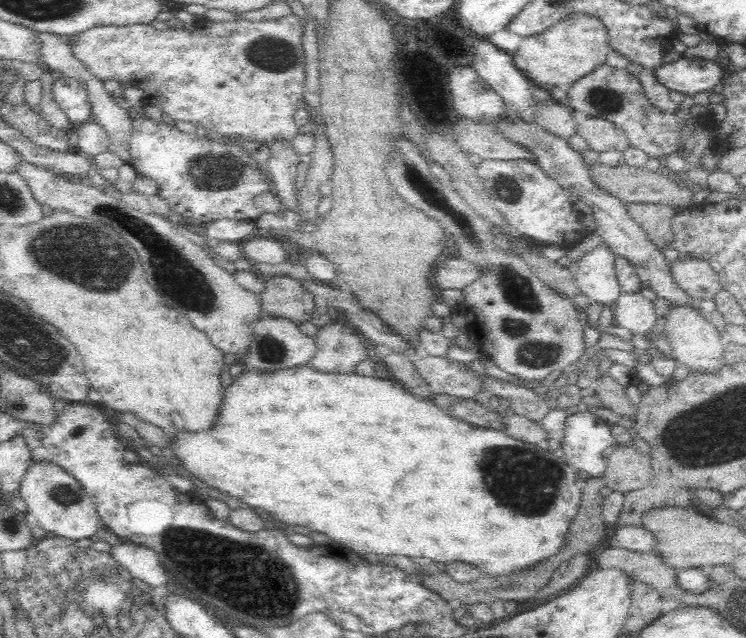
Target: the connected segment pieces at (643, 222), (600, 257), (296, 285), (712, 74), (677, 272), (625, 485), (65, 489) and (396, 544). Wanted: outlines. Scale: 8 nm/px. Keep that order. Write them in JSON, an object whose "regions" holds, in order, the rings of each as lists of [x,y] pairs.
{"regions":[[[[628,203],[629,217],[639,224],[650,242],[660,251],[673,246],[672,217],[675,209],[663,204]]],[[[606,244],[585,253],[573,273],[580,291],[591,304],[614,306],[622,294],[615,274],[615,258]]],[[[288,275],[274,276],[265,279],[265,290],[260,294],[263,313],[275,318],[290,320],[300,326],[311,320],[315,302],[311,293],[308,293],[298,280]]],[[[684,56],[672,64],[656,68],[655,75],[668,90],[676,90],[684,95],[711,91],[716,84],[724,83],[725,78],[722,68],[714,61],[697,61]]],[[[678,258],[670,264],[674,283],[690,296],[691,306],[698,308],[704,299],[714,299],[722,289],[719,274],[703,259]]],[[[616,444],[606,457],[606,470],[601,479],[611,491],[627,494],[646,486],[651,476],[649,455],[638,453],[628,444]]],[[[52,462],[32,463],[22,479],[18,494],[26,502],[27,512],[36,518],[38,527],[50,532],[54,537],[73,541],[89,539],[103,527],[91,496],[84,492],[71,473]]],[[[304,365],[304,366],[294,366],[292,368],[285,368],[275,371],[261,371],[261,370],[246,370],[244,368],[237,368],[234,372],[234,382],[224,390],[224,402],[220,406],[220,416],[218,416],[218,422],[206,430],[206,432],[180,432],[176,436],[171,437],[169,447],[164,450],[165,453],[172,453],[178,460],[180,460],[181,465],[184,470],[187,470],[192,476],[196,476],[198,480],[208,484],[210,488],[216,488],[220,492],[227,494],[227,498],[234,496],[237,500],[240,498],[244,506],[248,506],[251,509],[253,508],[263,508],[268,512],[275,515],[276,519],[279,519],[284,524],[290,524],[290,526],[296,526],[294,530],[305,531],[309,534],[314,534],[317,538],[330,539],[334,542],[335,546],[345,547],[354,551],[356,554],[380,554],[387,556],[406,556],[409,558],[430,558],[434,562],[437,562],[439,566],[445,565],[451,562],[461,562],[469,565],[474,565],[476,568],[480,568],[484,576],[504,576],[507,574],[514,574],[517,572],[522,572],[523,570],[532,568],[535,564],[538,564],[541,560],[546,560],[554,556],[557,552],[560,552],[566,544],[566,533],[568,532],[568,527],[570,526],[570,521],[577,515],[578,507],[580,506],[581,501],[581,483],[578,480],[577,470],[566,465],[566,462],[560,461],[560,459],[554,455],[554,451],[550,449],[543,449],[541,445],[528,444],[527,442],[512,438],[508,436],[505,432],[494,429],[486,429],[482,427],[476,427],[475,425],[465,423],[463,420],[457,419],[456,417],[444,412],[426,397],[418,398],[414,394],[406,391],[400,384],[394,384],[390,380],[382,380],[378,377],[369,377],[369,376],[360,376],[359,374],[354,373],[327,373],[327,372],[318,372],[316,369]]]]}

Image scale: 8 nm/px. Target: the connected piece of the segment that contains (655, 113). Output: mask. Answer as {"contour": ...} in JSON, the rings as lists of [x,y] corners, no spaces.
{"contour":[[[606,63],[594,68],[590,74],[584,75],[584,78],[580,78],[578,82],[570,85],[568,88],[568,100],[570,108],[574,110],[579,118],[603,117],[604,120],[614,123],[626,133],[630,146],[643,150],[649,158],[665,160],[672,152],[678,151],[681,153],[678,148],[686,142],[686,139],[696,130],[698,125],[698,118],[693,117],[688,119],[687,123],[682,127],[675,113],[664,113],[651,103],[636,75],[628,73],[626,69],[611,68]]]}

